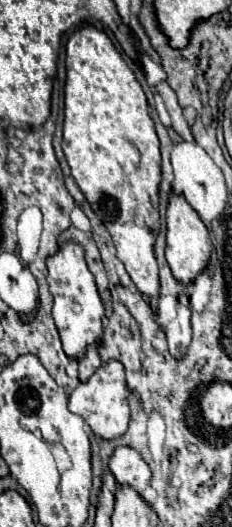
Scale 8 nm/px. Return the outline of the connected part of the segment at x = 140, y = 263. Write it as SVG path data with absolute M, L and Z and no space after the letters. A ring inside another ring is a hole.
M83 26L81 30L73 32L67 42L67 86L61 148L71 168L71 176L85 194L97 218L111 234L117 258L125 264L125 270L137 290L149 304L153 304L159 298L159 266L153 252L153 244L159 234L159 210L153 204L151 194L155 194L161 184L159 138L155 134L141 84L113 46L111 38L95 26Z

